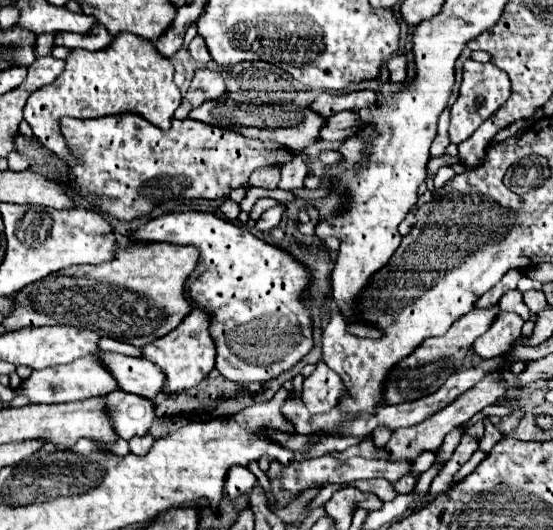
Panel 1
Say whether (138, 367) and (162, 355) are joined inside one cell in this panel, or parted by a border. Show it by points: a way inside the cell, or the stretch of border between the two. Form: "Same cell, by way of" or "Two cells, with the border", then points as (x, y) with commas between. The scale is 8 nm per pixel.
Two cells, with the border (143, 357), (147, 358), (148, 360), (151, 360), (154, 364), (157, 364), (165, 372), (165, 375), (167, 376), (167, 382), (165, 383), (163, 394)

